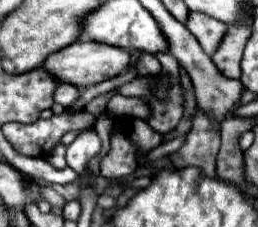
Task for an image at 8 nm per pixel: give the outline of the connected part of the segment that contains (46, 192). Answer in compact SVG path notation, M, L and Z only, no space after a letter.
M41 186L41 191L43 198L45 198L52 207L63 207L65 205L65 200L56 191L54 191L50 186Z

